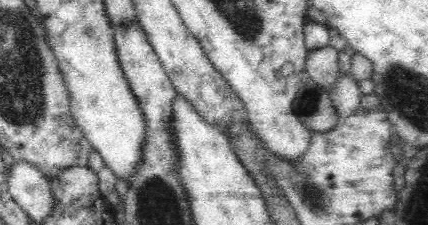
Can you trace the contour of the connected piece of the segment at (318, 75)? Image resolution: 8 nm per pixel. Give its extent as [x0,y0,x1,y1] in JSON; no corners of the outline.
[306,45,339,87]

